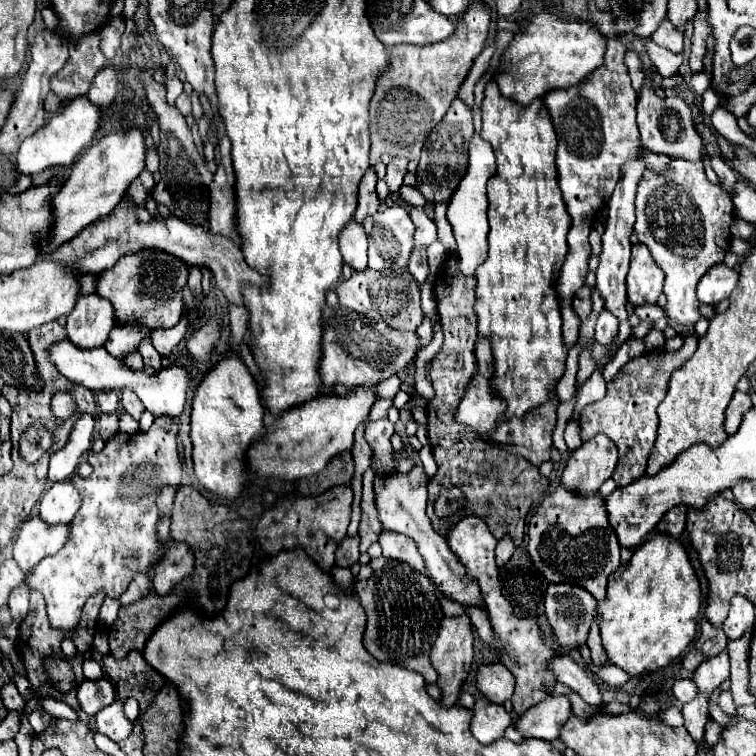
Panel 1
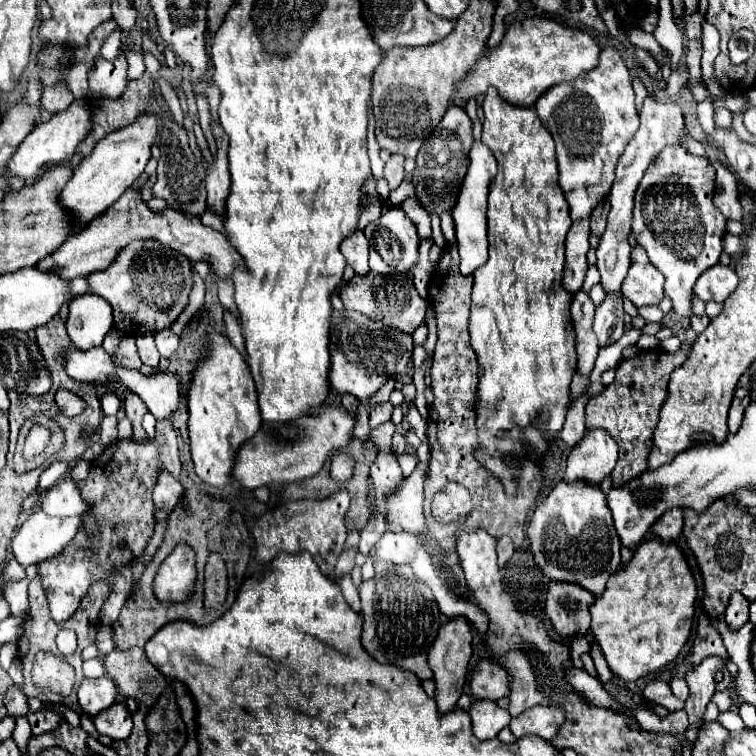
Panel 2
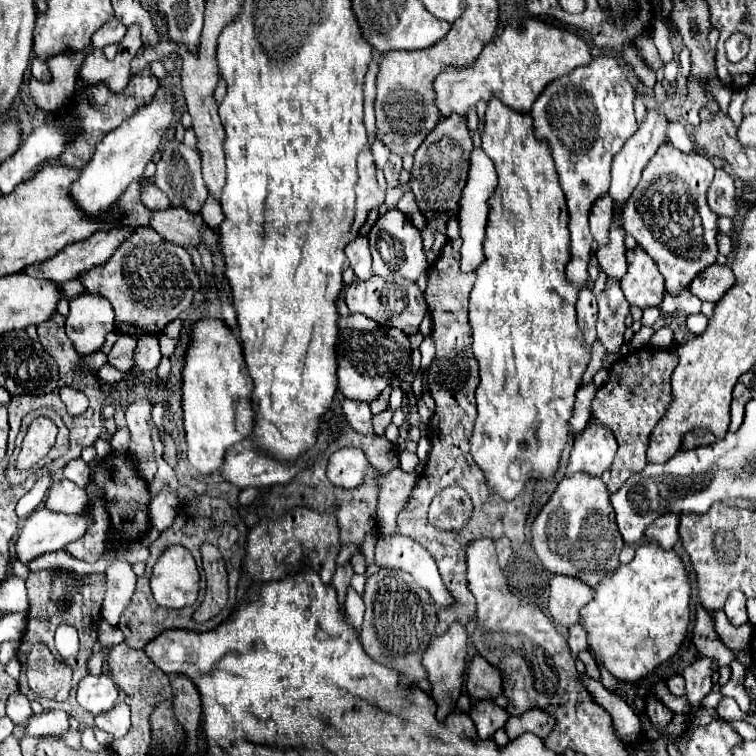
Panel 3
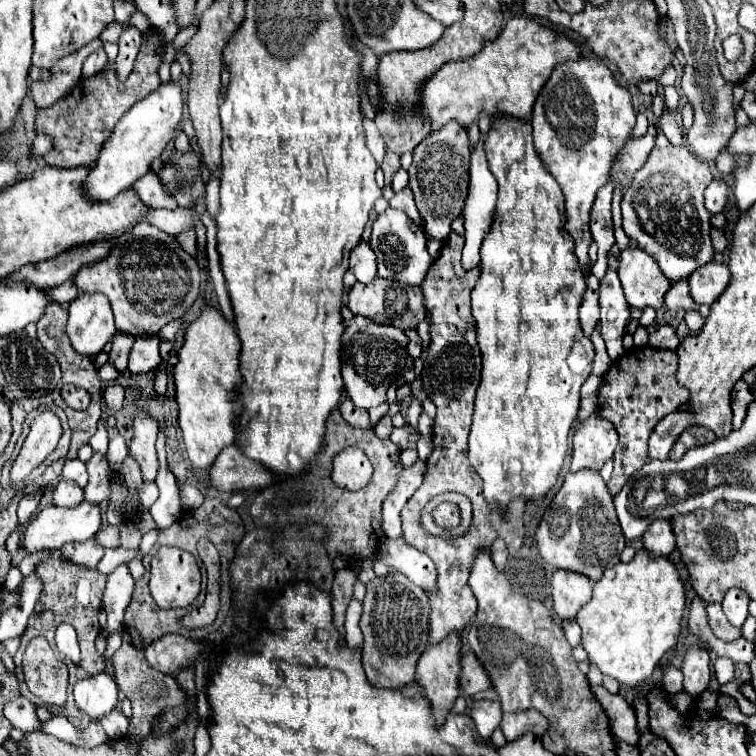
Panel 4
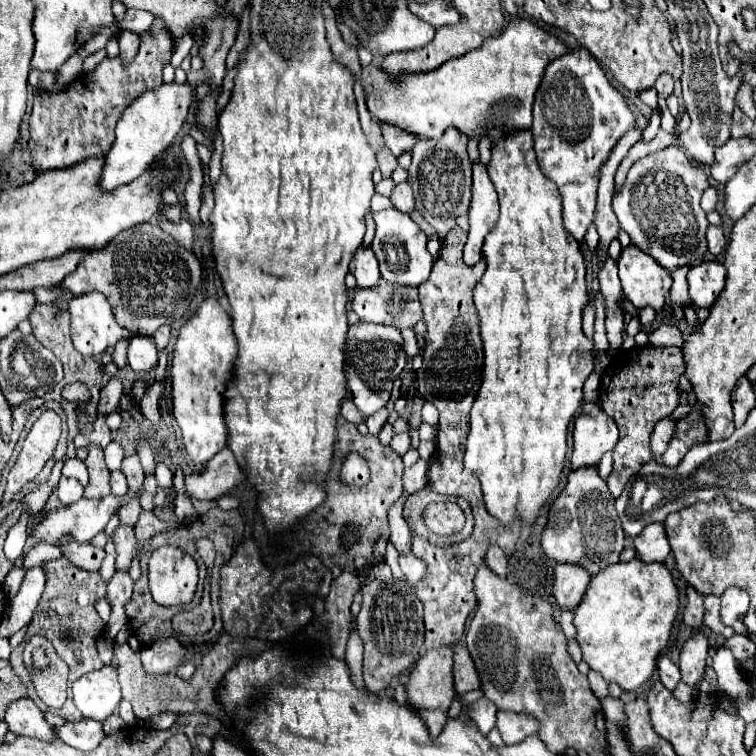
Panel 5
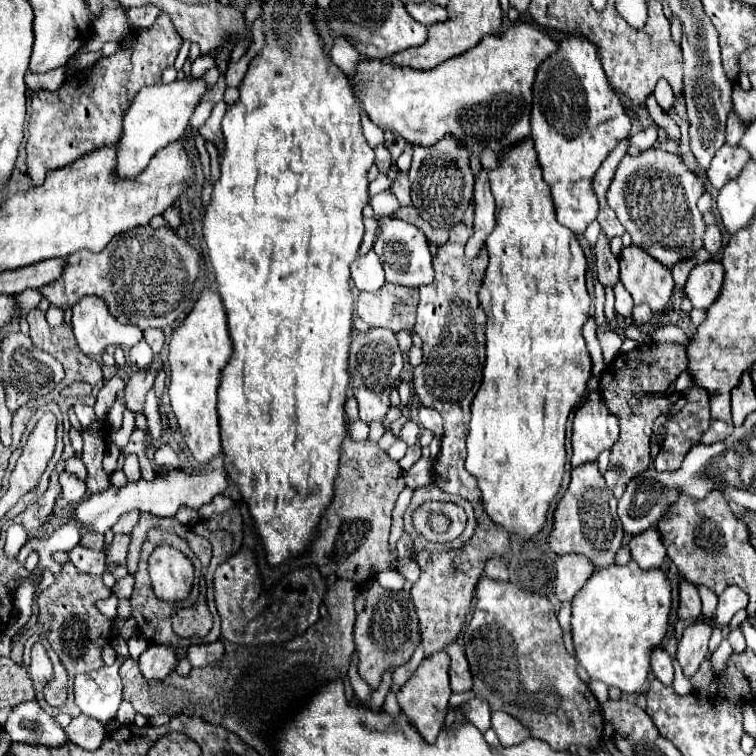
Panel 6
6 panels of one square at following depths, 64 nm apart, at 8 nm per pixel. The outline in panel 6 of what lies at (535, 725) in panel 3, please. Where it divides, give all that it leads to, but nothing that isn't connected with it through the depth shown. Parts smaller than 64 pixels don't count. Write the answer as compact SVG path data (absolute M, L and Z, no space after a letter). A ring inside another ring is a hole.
M492 712L492 730L502 746L514 746L528 738L528 730L518 720L512 720L506 712Z

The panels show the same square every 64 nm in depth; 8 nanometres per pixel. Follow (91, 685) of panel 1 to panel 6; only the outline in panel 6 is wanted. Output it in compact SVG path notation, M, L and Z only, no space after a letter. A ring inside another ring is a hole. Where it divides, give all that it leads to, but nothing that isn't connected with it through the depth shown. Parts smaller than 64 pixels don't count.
M118 662L114 666L102 666L100 670L76 676L74 696L82 714L108 724L116 716L116 710L122 702Z

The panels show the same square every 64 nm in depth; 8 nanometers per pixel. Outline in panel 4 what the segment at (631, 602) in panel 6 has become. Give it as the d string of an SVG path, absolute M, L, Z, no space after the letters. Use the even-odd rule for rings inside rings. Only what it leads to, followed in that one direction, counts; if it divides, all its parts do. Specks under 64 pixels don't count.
M654 520L644 536L642 536L642 548L652 556L666 556L676 547L674 536L672 536L672 526L670 520ZM640 550L630 562L618 562L608 568L594 584L592 598L576 614L576 622L582 628L582 648L604 676L612 676L624 686L642 684L652 676L660 658L674 648L684 606L686 594L674 564L668 558L650 560Z

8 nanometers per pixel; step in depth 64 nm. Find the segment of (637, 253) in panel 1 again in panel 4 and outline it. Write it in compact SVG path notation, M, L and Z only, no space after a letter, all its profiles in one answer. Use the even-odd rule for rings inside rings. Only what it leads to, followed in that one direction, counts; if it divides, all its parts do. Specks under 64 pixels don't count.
M626 248L620 252L618 276L624 296L634 308L660 308L664 294L670 288L668 278L662 274L656 260L640 248Z

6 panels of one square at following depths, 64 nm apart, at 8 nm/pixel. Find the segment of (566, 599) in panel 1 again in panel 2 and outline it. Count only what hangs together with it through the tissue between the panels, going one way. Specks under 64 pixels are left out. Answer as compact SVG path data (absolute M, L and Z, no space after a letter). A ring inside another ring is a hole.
M552 580L546 594L546 614L564 638L574 638L578 632L590 628L588 606L592 600L594 594L580 584Z

